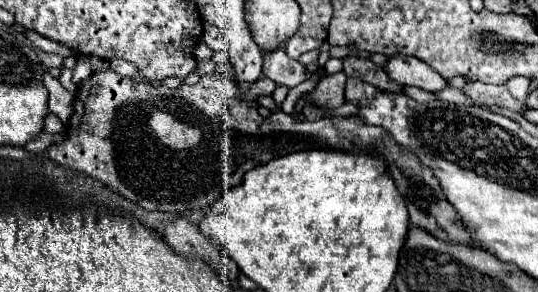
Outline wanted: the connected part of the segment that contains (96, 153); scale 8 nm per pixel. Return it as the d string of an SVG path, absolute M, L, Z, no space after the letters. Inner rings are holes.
M107 69L97 71L89 79L85 79L77 87L75 95L75 109L69 119L67 135L61 143L55 143L47 149L49 157L65 167L75 171L83 171L93 179L105 183L115 193L127 197L129 201L141 205L147 211L165 211L165 213L185 213L193 209L207 211L227 189L241 183L243 175L259 165L275 157L283 157L289 153L299 151L313 151L313 149L331 149L331 151L345 151L345 153L365 153L375 159L383 159L387 173L393 177L395 187L399 189L405 205L409 209L411 225L437 235L437 239L451 241L451 243L467 243L473 245L469 239L469 231L459 221L455 209L447 203L445 195L441 193L439 181L435 179L433 171L425 167L413 153L405 147L397 145L389 133L381 127L371 127L359 121L357 117L333 117L333 119L319 119L319 121L301 121L293 115L283 111L271 113L269 119L263 119L257 113L257 103L239 103L237 87L229 77L219 75L217 71L211 75L203 75L195 85L181 85L177 89L169 89L165 85L151 85L151 83L137 83L129 77ZM231 109L237 109L237 115L231 115Z

